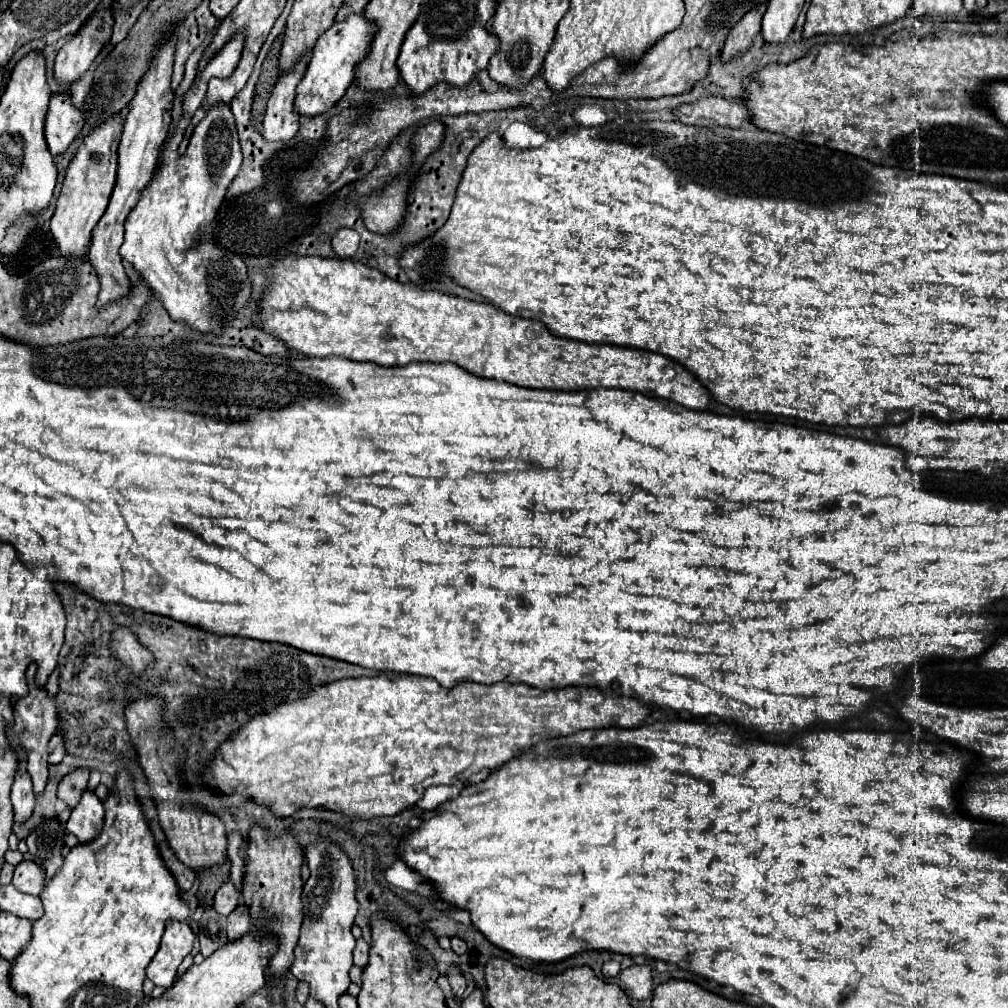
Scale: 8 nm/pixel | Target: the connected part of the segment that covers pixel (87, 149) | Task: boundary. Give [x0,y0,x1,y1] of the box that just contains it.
[51,114,123,256]

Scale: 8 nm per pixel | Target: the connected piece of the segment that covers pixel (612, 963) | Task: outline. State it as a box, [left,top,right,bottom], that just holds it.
[601,956,621,978]

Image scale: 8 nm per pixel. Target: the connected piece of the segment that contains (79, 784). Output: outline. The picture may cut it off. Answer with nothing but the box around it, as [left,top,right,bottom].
[59,770,89,808]

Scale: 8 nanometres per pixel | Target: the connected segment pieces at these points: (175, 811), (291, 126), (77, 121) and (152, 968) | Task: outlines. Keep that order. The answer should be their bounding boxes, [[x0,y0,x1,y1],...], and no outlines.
[[157,802,227,872],[263,52,311,140],[45,92,83,156],[147,920,195,988]]

